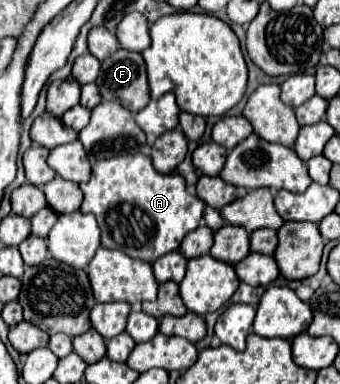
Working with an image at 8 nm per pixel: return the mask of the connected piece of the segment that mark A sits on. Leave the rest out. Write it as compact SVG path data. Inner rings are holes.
M145 154L97 160L91 180L79 184L79 188L83 192L81 212L95 214L101 228L101 246L121 250L149 264L177 250L181 240L199 226L205 208L203 200L187 192L183 176L159 174Z

